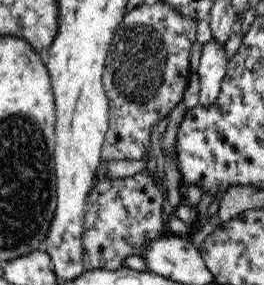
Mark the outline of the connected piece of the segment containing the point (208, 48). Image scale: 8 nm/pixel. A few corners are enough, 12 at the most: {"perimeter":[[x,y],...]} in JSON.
{"perimeter":[[203,45],[197,69],[200,106],[218,100],[227,63],[224,45]]}

